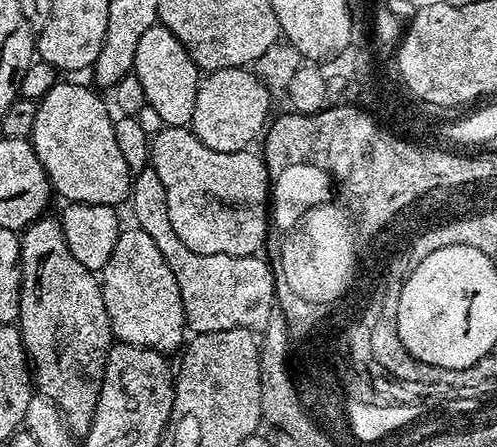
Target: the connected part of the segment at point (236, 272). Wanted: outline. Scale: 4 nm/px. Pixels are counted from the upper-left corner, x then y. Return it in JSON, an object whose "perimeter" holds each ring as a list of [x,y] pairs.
{"perimeter":[[[150,165],[134,176],[129,204],[137,227],[153,237],[154,244],[164,254],[169,269],[180,286],[186,326],[195,333],[213,333],[225,329],[249,329],[258,332],[276,314],[275,279],[271,264],[258,254],[206,255],[193,253],[173,233],[169,221],[169,205],[165,201],[165,185]]]}

